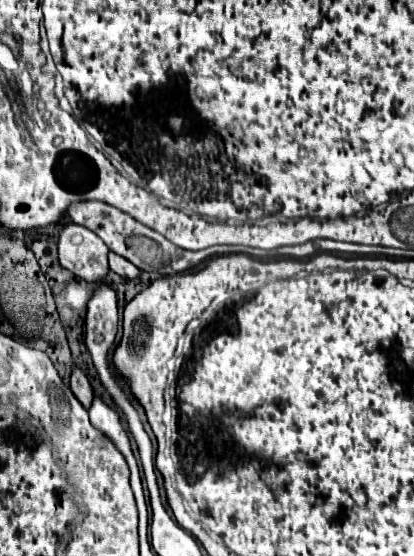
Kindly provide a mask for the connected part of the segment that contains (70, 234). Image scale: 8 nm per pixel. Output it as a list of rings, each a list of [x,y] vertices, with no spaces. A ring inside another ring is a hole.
[[[74,222],[64,224],[58,238],[60,266],[82,280],[102,280],[108,272],[108,246],[88,228]]]

